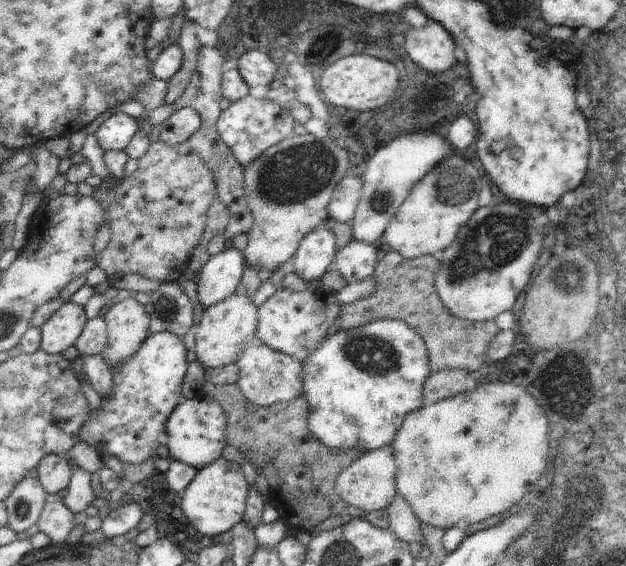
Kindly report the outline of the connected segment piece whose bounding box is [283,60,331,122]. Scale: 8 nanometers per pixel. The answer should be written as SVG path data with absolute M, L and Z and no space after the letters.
M294 60L294 64L290 64L288 70L290 72L284 72L283 82L285 85L296 93L302 104L311 108L312 116L328 122L331 116L329 107L322 100L314 75L298 60Z

